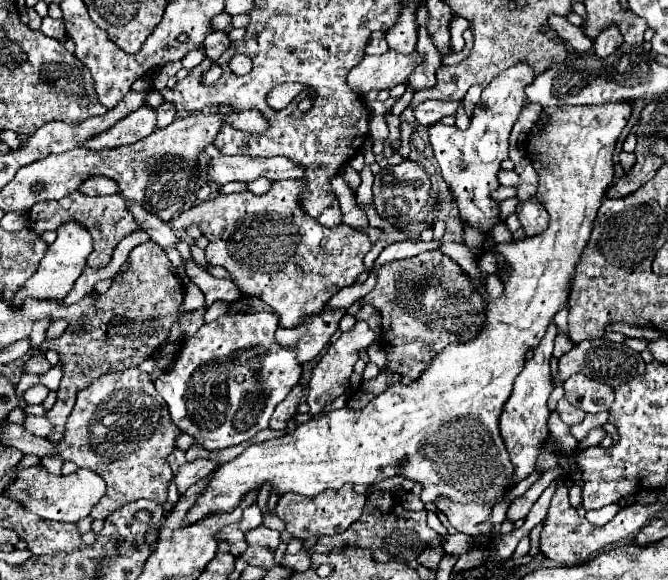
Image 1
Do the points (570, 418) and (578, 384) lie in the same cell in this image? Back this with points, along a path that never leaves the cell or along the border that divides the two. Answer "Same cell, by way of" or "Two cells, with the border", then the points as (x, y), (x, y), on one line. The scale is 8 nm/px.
Two cells, with the border (564, 397), (571, 405), (583, 410), (585, 413)

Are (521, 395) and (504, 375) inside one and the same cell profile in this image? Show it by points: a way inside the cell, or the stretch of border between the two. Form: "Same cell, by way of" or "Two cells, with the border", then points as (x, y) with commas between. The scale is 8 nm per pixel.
Two cells, with the border (514, 475), (514, 465), (500, 432), (499, 423), (504, 404), (511, 396), (511, 389), (513, 389), (515, 379), (524, 367), (525, 360)

